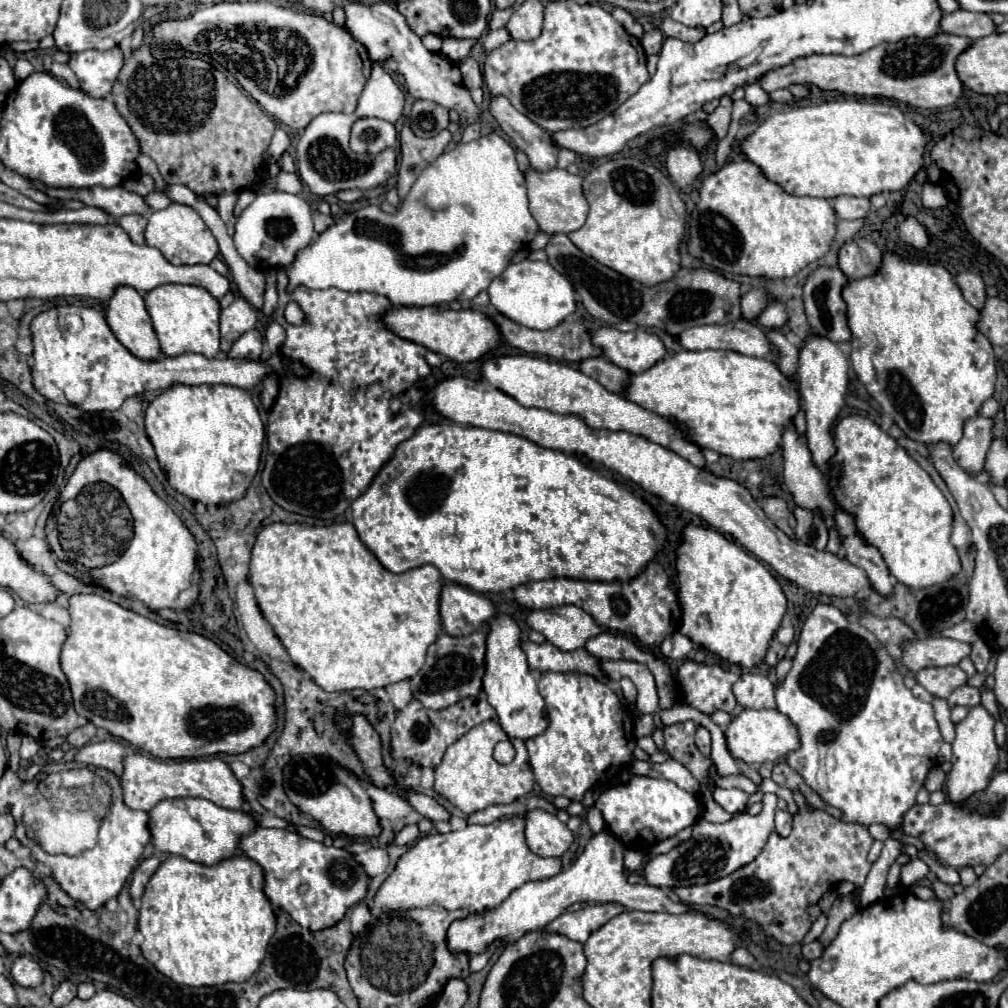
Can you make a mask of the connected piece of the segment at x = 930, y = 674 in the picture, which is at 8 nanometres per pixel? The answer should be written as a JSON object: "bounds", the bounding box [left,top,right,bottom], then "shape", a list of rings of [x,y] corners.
{"bounds":[915,666,967,698],"shape":[[[943,666],[943,668],[923,668],[915,674],[915,680],[929,690],[933,696],[947,698],[957,686],[965,684],[967,674],[959,666]]]}

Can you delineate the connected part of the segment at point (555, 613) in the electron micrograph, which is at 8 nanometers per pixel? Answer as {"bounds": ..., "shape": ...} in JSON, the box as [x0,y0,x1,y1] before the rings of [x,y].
{"bounds":[527,606,601,652],"shape":[[[559,606],[559,608],[551,608],[551,610],[533,610],[527,616],[527,624],[533,630],[541,632],[553,646],[559,646],[563,652],[573,652],[577,648],[583,648],[589,638],[601,634],[601,626],[593,620],[593,616],[589,616],[585,610],[581,610],[577,606]]]}

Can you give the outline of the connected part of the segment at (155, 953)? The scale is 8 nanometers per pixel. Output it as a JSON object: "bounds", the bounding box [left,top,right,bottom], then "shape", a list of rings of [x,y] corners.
{"bounds":[139,856,275,986],"shape":[[[169,856],[165,862],[161,862],[157,872],[151,876],[151,880],[145,886],[145,894],[141,898],[141,910],[139,910],[139,932],[145,938],[145,942],[141,944],[141,954],[161,974],[169,976],[171,980],[175,980],[181,986],[221,986],[225,982],[245,982],[245,980],[249,980],[257,972],[257,968],[261,966],[263,956],[265,956],[265,948],[267,948],[271,936],[275,934],[275,914],[271,910],[271,902],[267,900],[267,896],[263,892],[263,870],[261,870],[261,866],[247,856],[231,856],[231,858],[225,858],[217,864],[213,864],[213,866],[189,862],[181,856]]]}

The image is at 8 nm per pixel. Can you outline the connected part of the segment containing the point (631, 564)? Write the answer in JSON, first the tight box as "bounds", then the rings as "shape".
{"bounds":[351,422,665,594],"shape":[[[447,422],[445,424],[425,424],[409,440],[401,442],[395,450],[395,456],[379,470],[379,474],[373,478],[367,492],[361,494],[357,500],[353,500],[351,508],[353,508],[353,526],[359,534],[359,540],[377,556],[377,560],[389,572],[401,574],[401,572],[419,568],[423,564],[433,564],[435,568],[439,568],[445,580],[467,586],[481,594],[503,592],[503,590],[515,588],[525,582],[559,578],[559,576],[577,578],[577,580],[603,580],[603,582],[631,580],[645,568],[649,560],[655,558],[655,552],[659,550],[659,546],[665,544],[665,528],[661,526],[659,518],[653,514],[653,510],[643,500],[623,490],[617,482],[607,480],[605,476],[589,470],[577,458],[567,456],[559,450],[541,448],[535,442],[515,436],[515,434],[505,434],[505,432],[485,430],[485,428],[475,428],[475,426],[461,428],[461,426],[453,426]]]}

